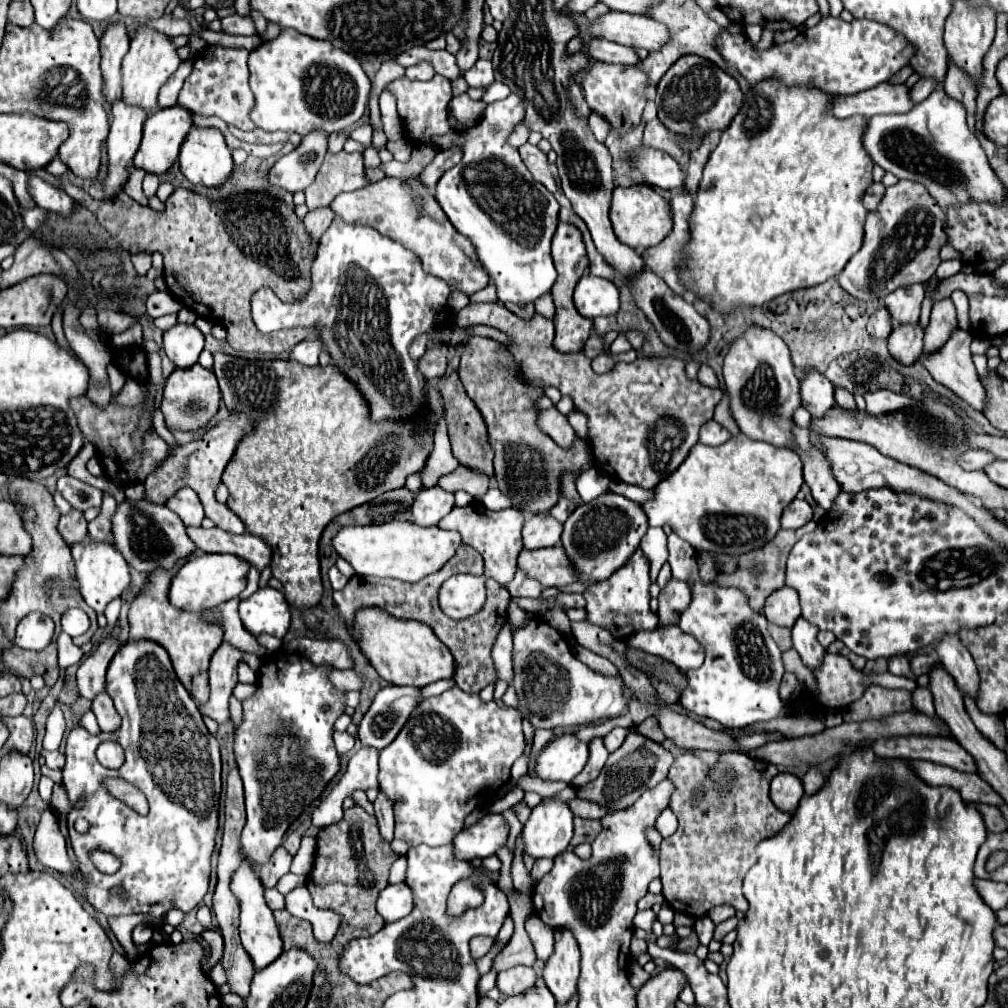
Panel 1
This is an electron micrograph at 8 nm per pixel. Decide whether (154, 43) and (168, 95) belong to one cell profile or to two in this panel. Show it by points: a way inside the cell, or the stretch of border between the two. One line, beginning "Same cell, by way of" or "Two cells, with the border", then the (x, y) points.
Two cells, with the border (158, 108), (158, 95), (163, 84), (177, 71), (182, 61)

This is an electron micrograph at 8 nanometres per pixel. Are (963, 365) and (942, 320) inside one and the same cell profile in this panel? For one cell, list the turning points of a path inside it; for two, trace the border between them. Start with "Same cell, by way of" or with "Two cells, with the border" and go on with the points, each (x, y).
Two cells, with the border (922, 353), (929, 355), (937, 352), (949, 341), (951, 334), (955, 330), (960, 329)

